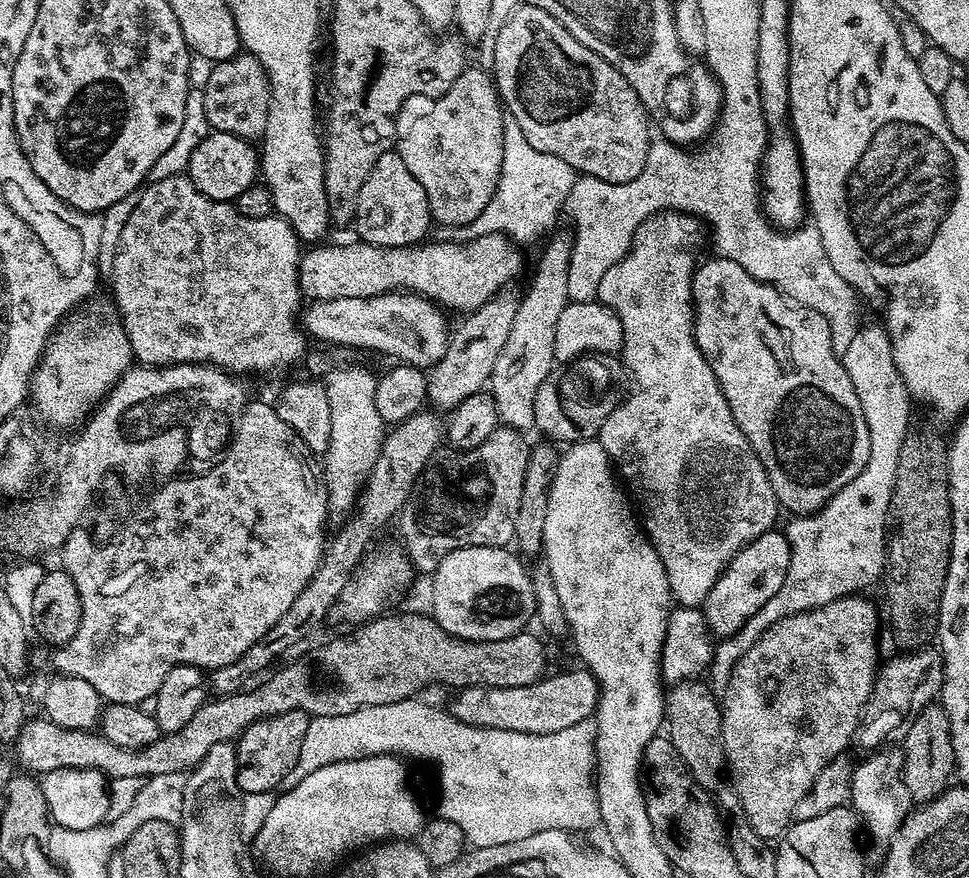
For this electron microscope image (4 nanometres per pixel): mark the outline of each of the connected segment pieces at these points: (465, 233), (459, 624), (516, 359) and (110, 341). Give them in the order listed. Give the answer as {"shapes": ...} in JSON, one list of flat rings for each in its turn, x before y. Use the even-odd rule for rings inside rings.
{"shapes":[[[505,115,502,126,502,170,494,198,490,198,486,210,482,210,474,222,459,229,459,239,471,240,473,236,498,234,525,246,534,243,539,236,547,237,553,231,551,228,555,226,556,219,565,211,577,175,563,158,554,158,554,154,534,150,534,146,526,142,526,134,522,134,518,122,514,122,512,116]],[[466,546,462,550,454,550,446,554,446,558,438,562,435,572,431,573,430,615,438,622,438,626,442,626,442,630,446,630,446,634,457,636,459,640,498,642,502,638,510,638,525,631,533,623,536,614,534,586,529,569,524,569,525,561,507,547,501,552,492,552,493,548,494,546]],[[568,234,555,236,547,241,549,244,545,246,536,264,536,274,528,284,528,293,519,297,510,334,498,353,498,362,494,362,490,393,497,407,499,423,506,428,525,430,533,427,534,397,538,394,538,386,542,386,542,382,553,375,552,367,557,363,554,358,554,330,562,310,566,310,570,303,568,281,572,237]],[[85,303,68,313,48,338,44,353,40,355,40,364,32,372,30,385,30,404,36,407,35,415,41,421,53,424,56,428,76,430,96,411,96,405,108,395,108,391,133,367,134,357,130,338,124,329,115,307,108,304]]]}

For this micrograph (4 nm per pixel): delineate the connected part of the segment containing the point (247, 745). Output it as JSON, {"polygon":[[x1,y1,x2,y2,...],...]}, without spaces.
{"polygon":[[290,710,286,714,265,716,243,732,236,744,236,773,241,793,275,793,285,783,287,776,300,762,302,738,306,738,309,719,306,712]]}

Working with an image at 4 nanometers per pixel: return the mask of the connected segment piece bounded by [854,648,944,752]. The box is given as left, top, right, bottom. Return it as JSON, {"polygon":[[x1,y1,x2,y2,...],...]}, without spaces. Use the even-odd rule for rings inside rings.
{"polygon":[[932,648,903,653,900,657,884,663,877,671,871,697,860,717,860,724,854,737,855,747,872,752,889,743,896,734,902,740,913,725,914,718,922,709,935,701,944,682,943,657]]}

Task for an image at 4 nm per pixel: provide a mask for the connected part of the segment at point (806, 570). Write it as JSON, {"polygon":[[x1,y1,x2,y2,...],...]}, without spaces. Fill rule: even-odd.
{"polygon":[[879,323,867,324,854,334,842,359,846,374,850,374,850,382,854,382,862,414,866,414,866,426,870,430,870,458,866,466,862,466,862,474,846,482,846,486,825,502,819,512,789,519,786,535,790,542,790,566,778,594,774,594,774,598,770,598,770,602,766,602,766,606,762,606,762,610,746,622,746,626,733,636,723,637,713,647,710,687,717,694,727,690,736,663,764,631,774,626,774,622,859,593,864,584,864,560,885,559,888,507,898,456,910,427,914,404,902,382,902,374,898,374,898,366,894,366,888,329]]}

